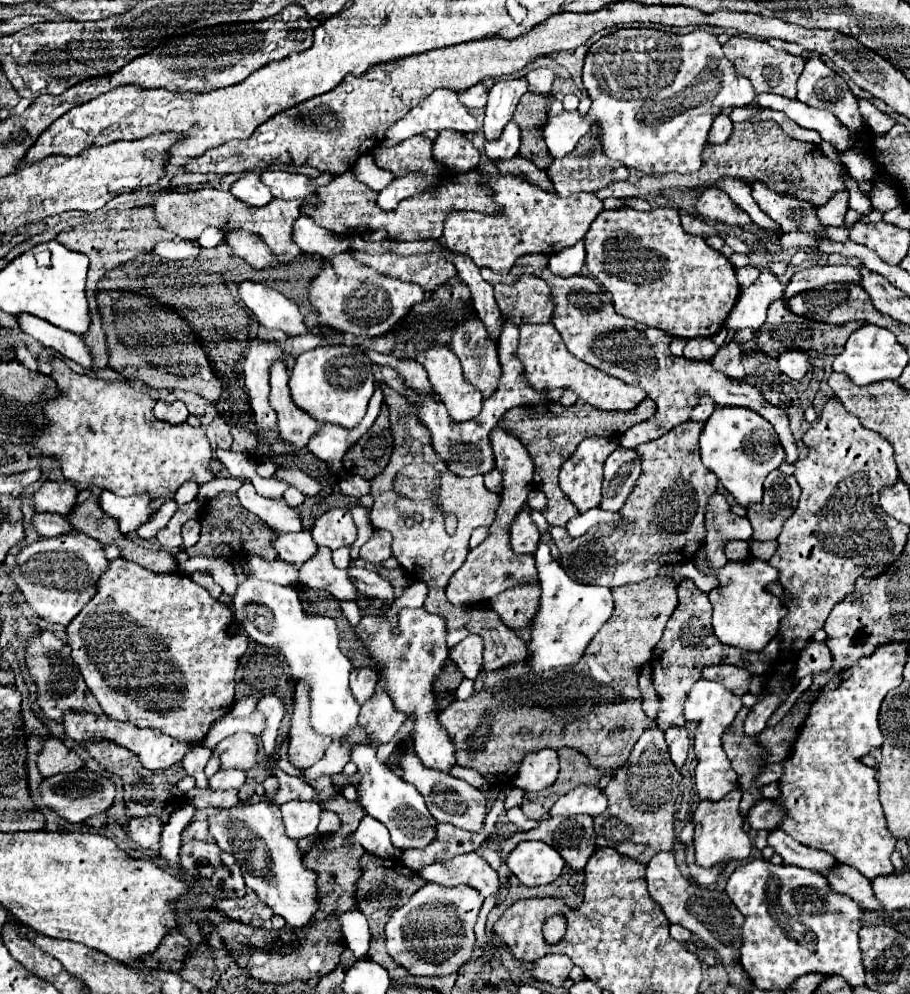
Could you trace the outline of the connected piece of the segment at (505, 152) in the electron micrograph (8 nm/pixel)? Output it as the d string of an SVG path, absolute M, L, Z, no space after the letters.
M507 123L501 137L493 141L485 141L485 155L489 159L509 159L519 151L519 127L517 123Z

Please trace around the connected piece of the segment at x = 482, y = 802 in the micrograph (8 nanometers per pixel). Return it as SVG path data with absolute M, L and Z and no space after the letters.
M407 751L399 757L399 771L401 771L401 779L405 779L407 783L415 785L419 789L419 793L425 797L427 809L433 813L433 817L439 823L451 823L455 827L467 829L467 831L481 831L483 827L483 819L487 815L487 797L485 793L479 793L479 789L471 787L469 783L451 777L449 773L437 773L437 769L427 769L419 757L415 757L415 753Z

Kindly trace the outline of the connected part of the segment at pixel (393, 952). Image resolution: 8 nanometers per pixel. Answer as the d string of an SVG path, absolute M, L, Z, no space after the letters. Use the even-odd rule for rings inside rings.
M425 885L419 891L411 895L407 905L399 907L389 923L385 925L385 947L387 953L393 957L395 963L399 963L407 973L411 975L421 975L421 977L447 977L451 973L461 971L465 965L473 961L473 951L475 951L475 931L473 925L477 921L479 909L483 905L483 897L467 887L441 887L441 885Z

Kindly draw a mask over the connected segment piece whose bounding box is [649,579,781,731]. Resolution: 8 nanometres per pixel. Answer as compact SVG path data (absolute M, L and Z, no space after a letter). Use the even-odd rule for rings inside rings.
M683 579L677 585L677 595L679 603L675 613L669 617L661 641L653 649L653 657L649 661L649 667L653 671L653 683L657 693L661 695L663 703L657 713L657 727L665 731L669 725L685 727L685 715L683 715L683 705L687 701L687 695L691 687L701 679L701 673L709 665L719 665L719 663L733 663L739 667L745 667L747 671L755 675L769 673L777 661L777 653L781 649L781 637L775 637L769 641L769 645L759 651L759 653L745 653L743 649L735 649L729 645L723 645L713 629L711 629L711 603L707 599L707 593L699 591L693 579Z

